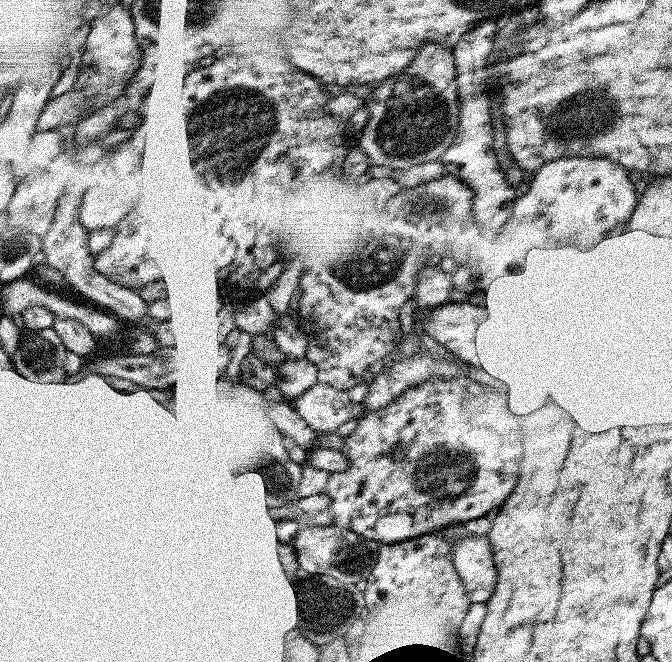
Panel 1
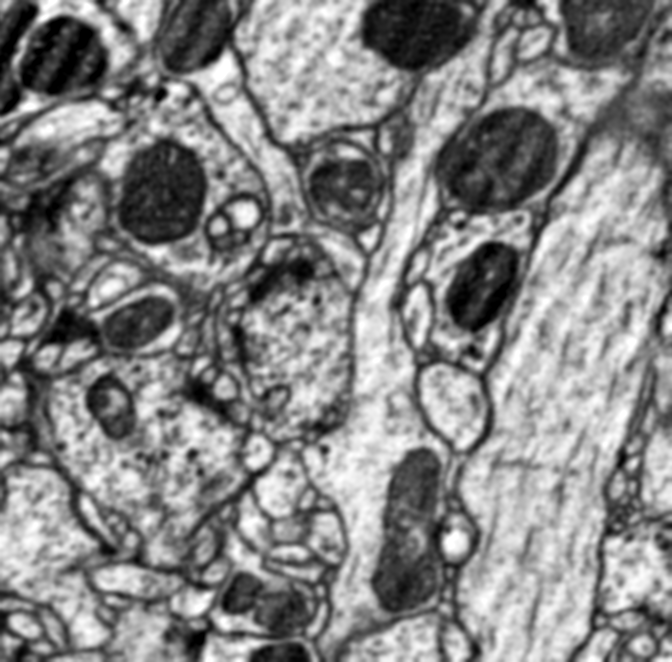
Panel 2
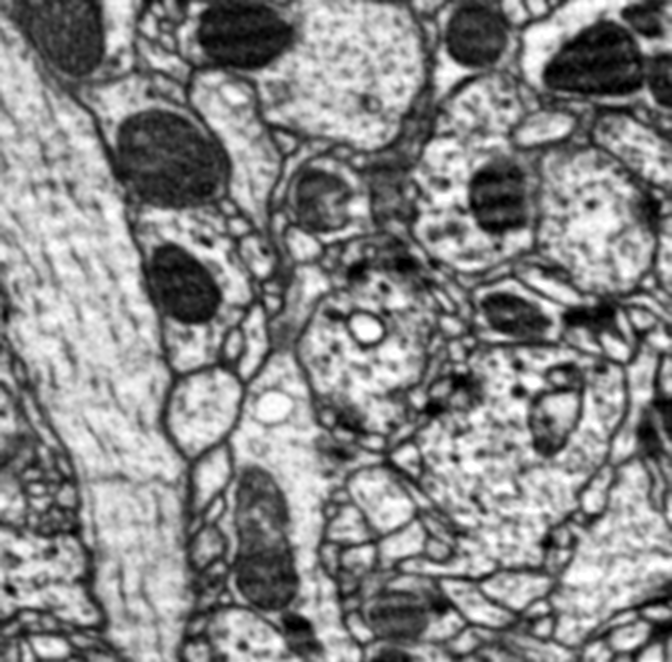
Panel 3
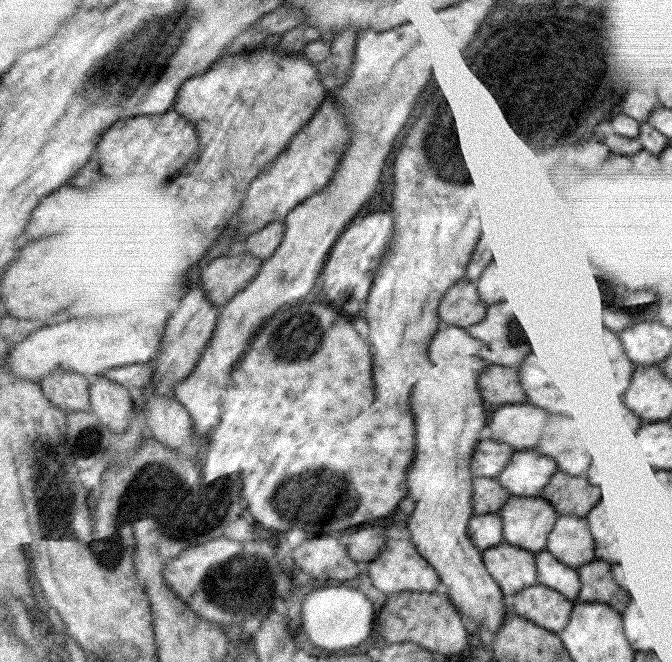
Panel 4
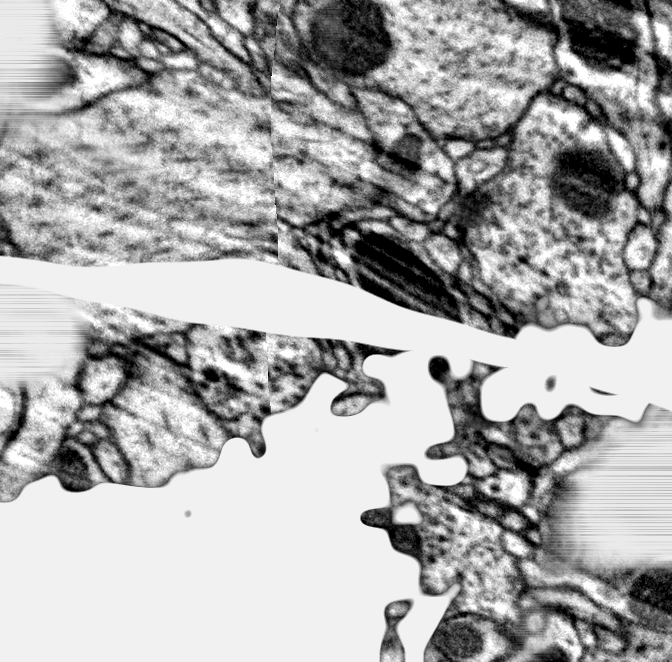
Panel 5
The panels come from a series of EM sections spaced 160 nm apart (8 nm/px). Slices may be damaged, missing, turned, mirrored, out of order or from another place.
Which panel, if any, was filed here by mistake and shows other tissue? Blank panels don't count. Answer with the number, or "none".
4

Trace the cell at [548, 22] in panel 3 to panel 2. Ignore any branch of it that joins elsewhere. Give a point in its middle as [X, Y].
[47, 45]

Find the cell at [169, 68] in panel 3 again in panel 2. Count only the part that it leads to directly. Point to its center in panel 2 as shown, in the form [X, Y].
[533, 42]

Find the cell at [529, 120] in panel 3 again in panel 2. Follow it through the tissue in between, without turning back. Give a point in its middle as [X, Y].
[62, 128]

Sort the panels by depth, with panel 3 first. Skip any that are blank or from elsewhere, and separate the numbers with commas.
3, 2, 1, 5

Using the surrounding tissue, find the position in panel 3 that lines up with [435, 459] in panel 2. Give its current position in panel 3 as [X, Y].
[236, 459]

